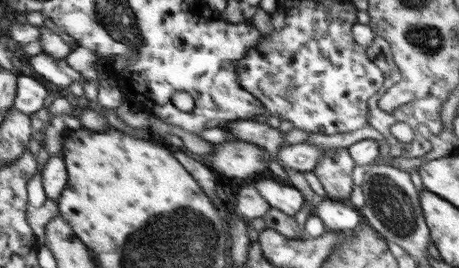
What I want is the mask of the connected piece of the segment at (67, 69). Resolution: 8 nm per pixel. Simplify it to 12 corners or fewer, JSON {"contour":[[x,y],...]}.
{"contour":[[44,51],[25,57],[35,71],[62,88],[86,79],[67,59]]}

